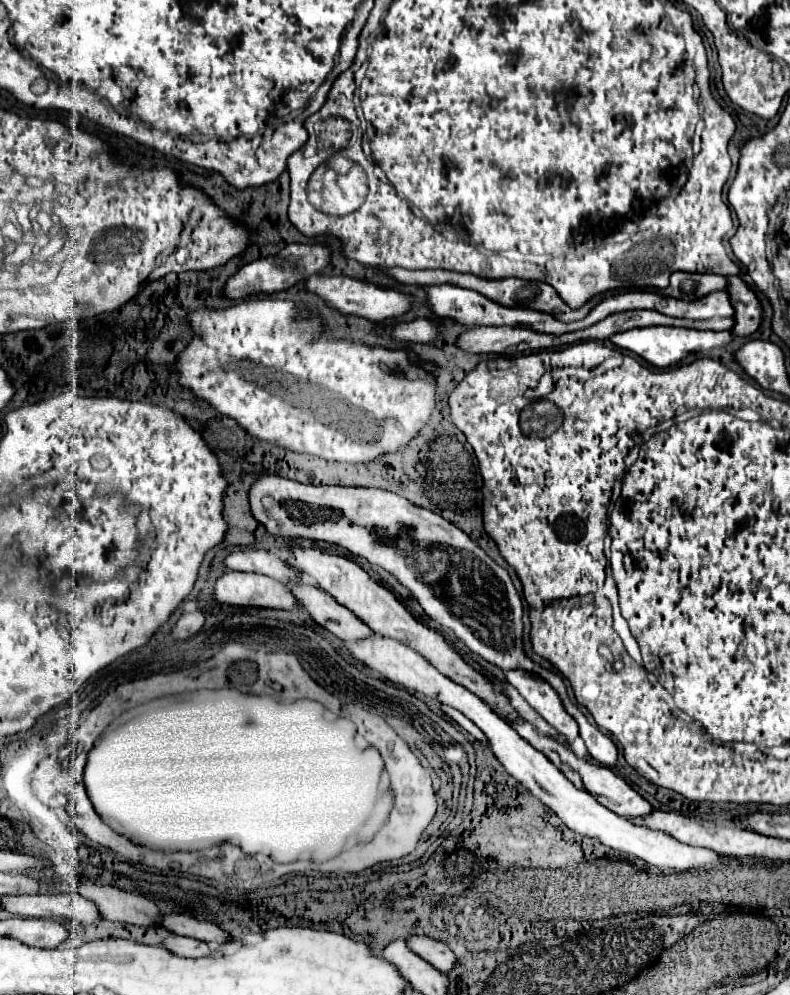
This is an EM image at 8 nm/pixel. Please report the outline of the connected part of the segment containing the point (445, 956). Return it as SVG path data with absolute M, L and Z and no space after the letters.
M410 936L406 942L412 946L412 950L416 950L416 954L424 956L424 960L432 962L432 966L436 966L440 972L450 972L458 964L458 956L452 952L452 948L440 940L428 936Z

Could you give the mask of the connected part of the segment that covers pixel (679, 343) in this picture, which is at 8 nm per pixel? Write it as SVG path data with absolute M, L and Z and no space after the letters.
M648 326L648 328L632 328L626 332L612 334L612 344L630 350L638 356L642 356L646 362L650 362L656 368L668 368L674 366L678 360L690 356L690 354L706 354L712 348L726 346L730 342L730 332L714 332L714 330L692 330L692 328L672 328L672 326Z

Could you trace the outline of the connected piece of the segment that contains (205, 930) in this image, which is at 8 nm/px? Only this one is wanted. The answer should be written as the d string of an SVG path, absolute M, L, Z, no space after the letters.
M166 912L164 918L162 918L162 926L168 928L170 932L174 932L174 934L196 938L196 940L208 942L208 944L230 942L230 934L226 930L222 930L220 926L216 926L208 920L198 920L198 918L186 916L186 914Z

